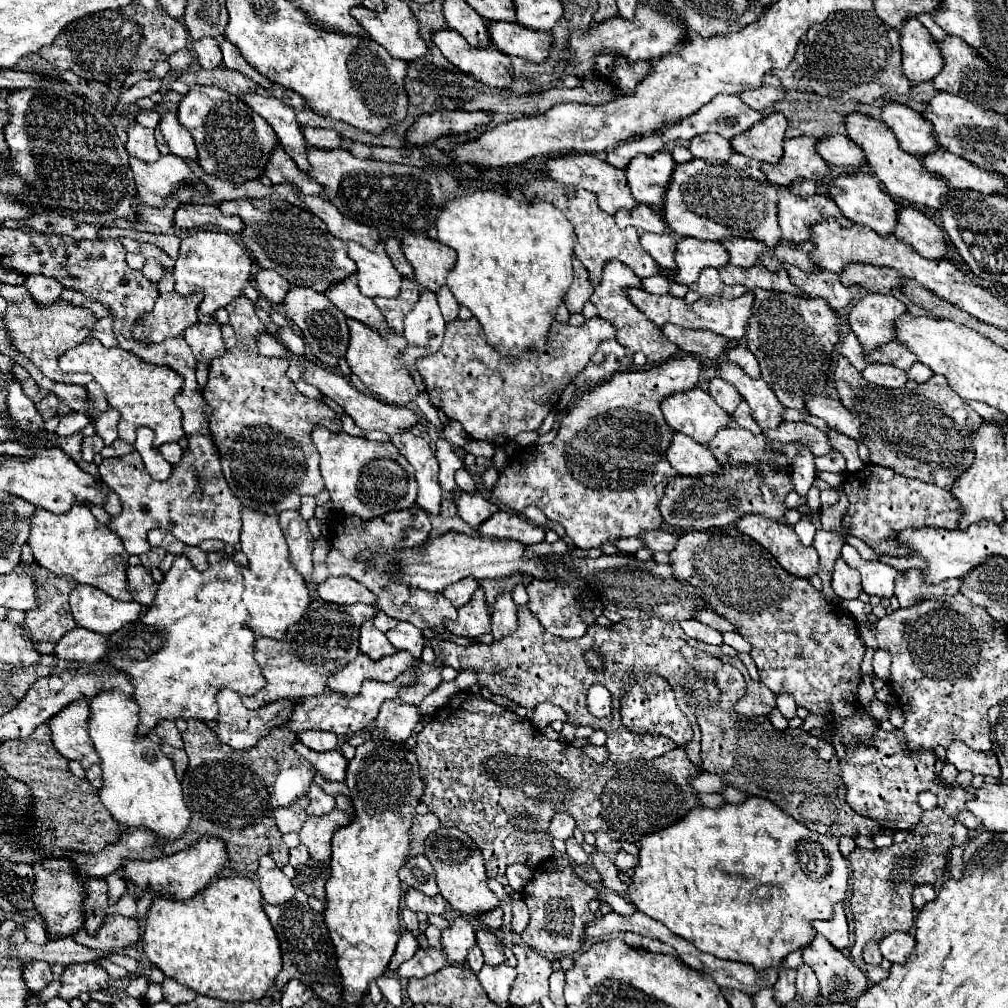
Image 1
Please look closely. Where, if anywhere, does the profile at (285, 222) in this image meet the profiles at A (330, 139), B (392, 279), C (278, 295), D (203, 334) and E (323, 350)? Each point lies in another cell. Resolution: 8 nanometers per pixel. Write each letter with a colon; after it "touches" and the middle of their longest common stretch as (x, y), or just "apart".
A: apart
B: touches (351, 258)
C: touches (278, 273)
D: apart
E: touches (308, 287)

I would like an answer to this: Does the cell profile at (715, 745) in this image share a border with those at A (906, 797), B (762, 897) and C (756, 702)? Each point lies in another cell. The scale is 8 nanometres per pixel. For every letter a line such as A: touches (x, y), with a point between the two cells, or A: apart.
A: touches (848, 802)
B: touches (793, 817)
C: touches (744, 692)

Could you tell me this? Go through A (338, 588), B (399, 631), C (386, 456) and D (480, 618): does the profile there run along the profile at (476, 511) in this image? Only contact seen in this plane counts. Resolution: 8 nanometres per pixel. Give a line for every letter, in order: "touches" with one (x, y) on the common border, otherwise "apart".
A: apart
B: apart
C: apart
D: apart

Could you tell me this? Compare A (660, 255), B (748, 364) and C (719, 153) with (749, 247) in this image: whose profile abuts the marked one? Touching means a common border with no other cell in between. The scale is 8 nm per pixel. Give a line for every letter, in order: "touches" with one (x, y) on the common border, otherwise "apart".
A: apart
B: apart
C: apart

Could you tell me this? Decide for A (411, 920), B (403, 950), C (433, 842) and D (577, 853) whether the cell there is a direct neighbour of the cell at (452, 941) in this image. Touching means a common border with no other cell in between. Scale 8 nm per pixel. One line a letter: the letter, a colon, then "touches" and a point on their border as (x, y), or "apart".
A: apart
B: apart
C: touches (465, 916)
D: apart

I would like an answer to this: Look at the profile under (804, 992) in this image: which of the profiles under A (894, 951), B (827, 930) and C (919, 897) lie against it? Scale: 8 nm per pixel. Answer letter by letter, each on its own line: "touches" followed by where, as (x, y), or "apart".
A: apart
B: apart
C: apart

